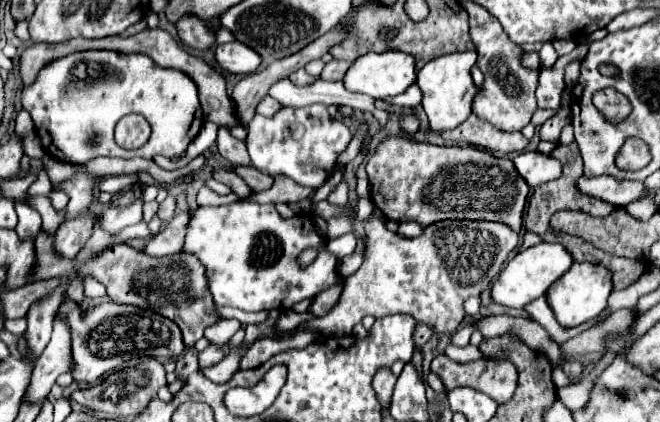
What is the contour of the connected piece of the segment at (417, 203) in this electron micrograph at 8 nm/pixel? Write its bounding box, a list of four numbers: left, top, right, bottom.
[366,136,530,232]

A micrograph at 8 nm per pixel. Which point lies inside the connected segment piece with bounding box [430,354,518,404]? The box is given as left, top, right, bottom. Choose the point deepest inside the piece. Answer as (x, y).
(497, 379)

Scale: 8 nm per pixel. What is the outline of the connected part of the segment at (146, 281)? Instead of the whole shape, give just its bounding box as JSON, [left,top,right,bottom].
[78,244,220,348]

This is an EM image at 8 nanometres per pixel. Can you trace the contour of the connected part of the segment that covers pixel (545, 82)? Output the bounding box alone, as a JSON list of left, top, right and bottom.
[535,44,588,108]

